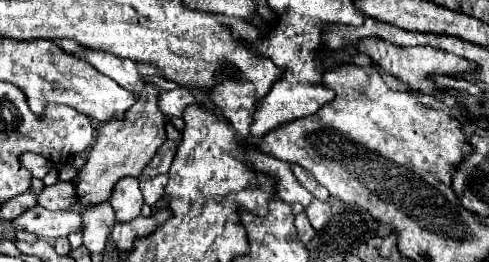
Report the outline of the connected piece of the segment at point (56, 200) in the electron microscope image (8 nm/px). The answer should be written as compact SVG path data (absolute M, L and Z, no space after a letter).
M74 181L68 183L54 183L50 187L46 187L40 195L38 195L38 205L50 209L50 211L68 211L68 209L76 209L76 189L74 189Z

